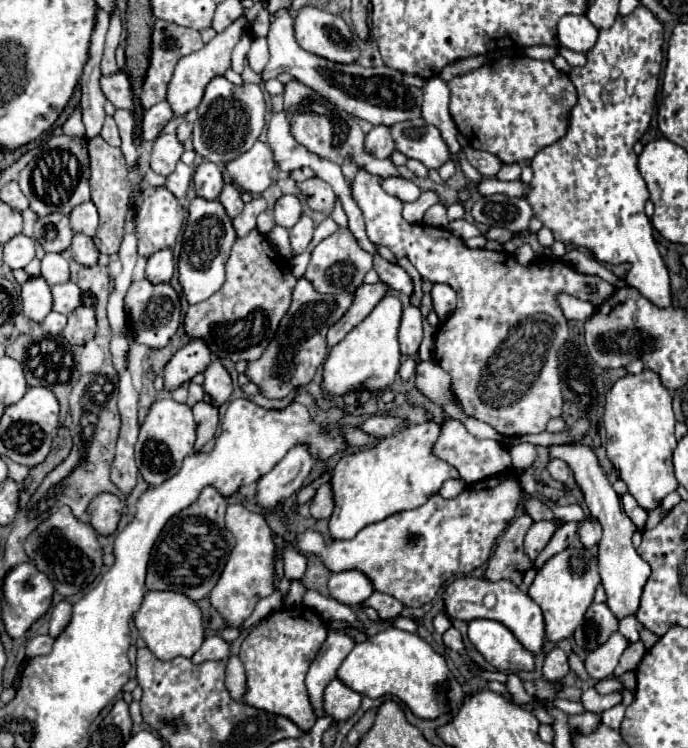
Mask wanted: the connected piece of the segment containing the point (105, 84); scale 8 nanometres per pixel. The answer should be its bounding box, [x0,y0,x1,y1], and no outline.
[99,72,135,110]

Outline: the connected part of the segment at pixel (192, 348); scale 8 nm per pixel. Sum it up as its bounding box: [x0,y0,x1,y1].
[163,338,211,390]

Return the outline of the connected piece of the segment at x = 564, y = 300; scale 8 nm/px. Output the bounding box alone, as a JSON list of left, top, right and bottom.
[557,294,595,322]

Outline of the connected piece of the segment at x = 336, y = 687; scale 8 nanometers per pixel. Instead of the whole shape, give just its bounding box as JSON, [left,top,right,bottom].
[323,678,361,722]

